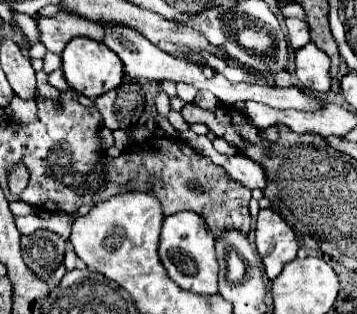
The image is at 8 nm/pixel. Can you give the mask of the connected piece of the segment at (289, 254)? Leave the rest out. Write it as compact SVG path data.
M260 209L256 221L256 249L268 279L276 279L282 267L296 259L298 239L284 219L272 209Z

